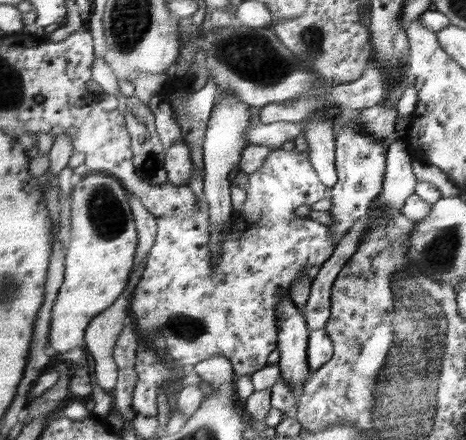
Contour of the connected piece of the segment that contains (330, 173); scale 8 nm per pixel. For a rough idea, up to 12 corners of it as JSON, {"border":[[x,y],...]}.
{"border":[[314,116],[304,135],[310,164],[329,190],[338,182],[333,118]]}

